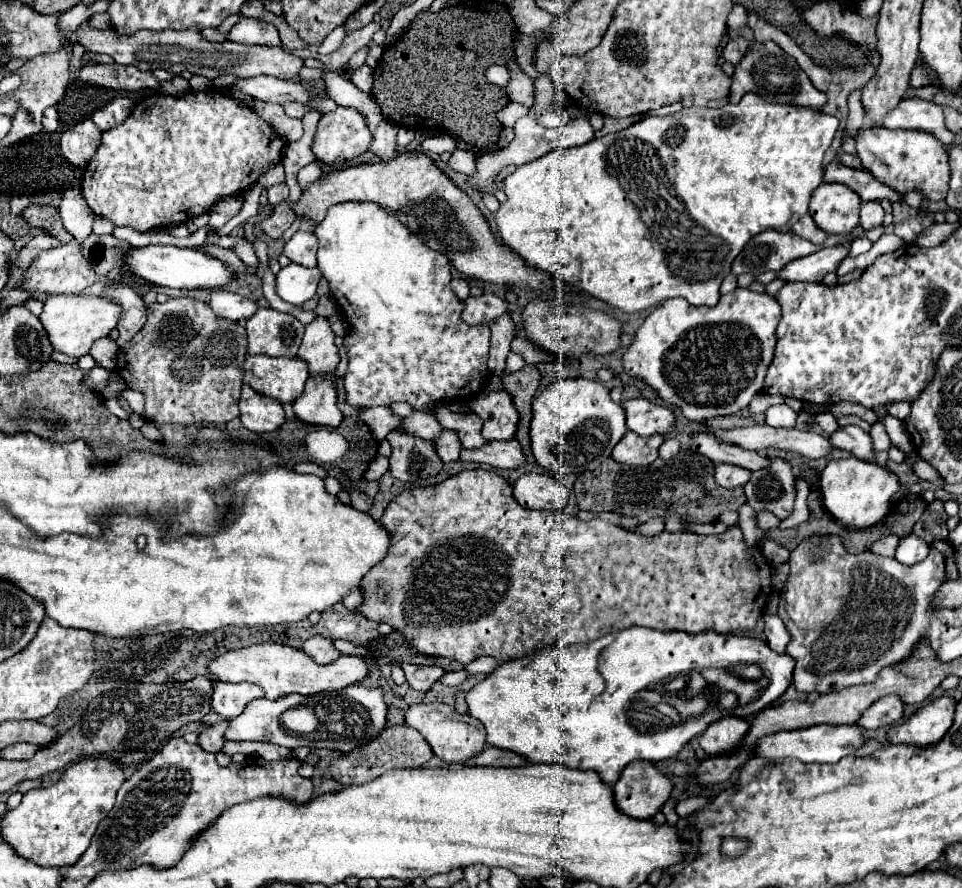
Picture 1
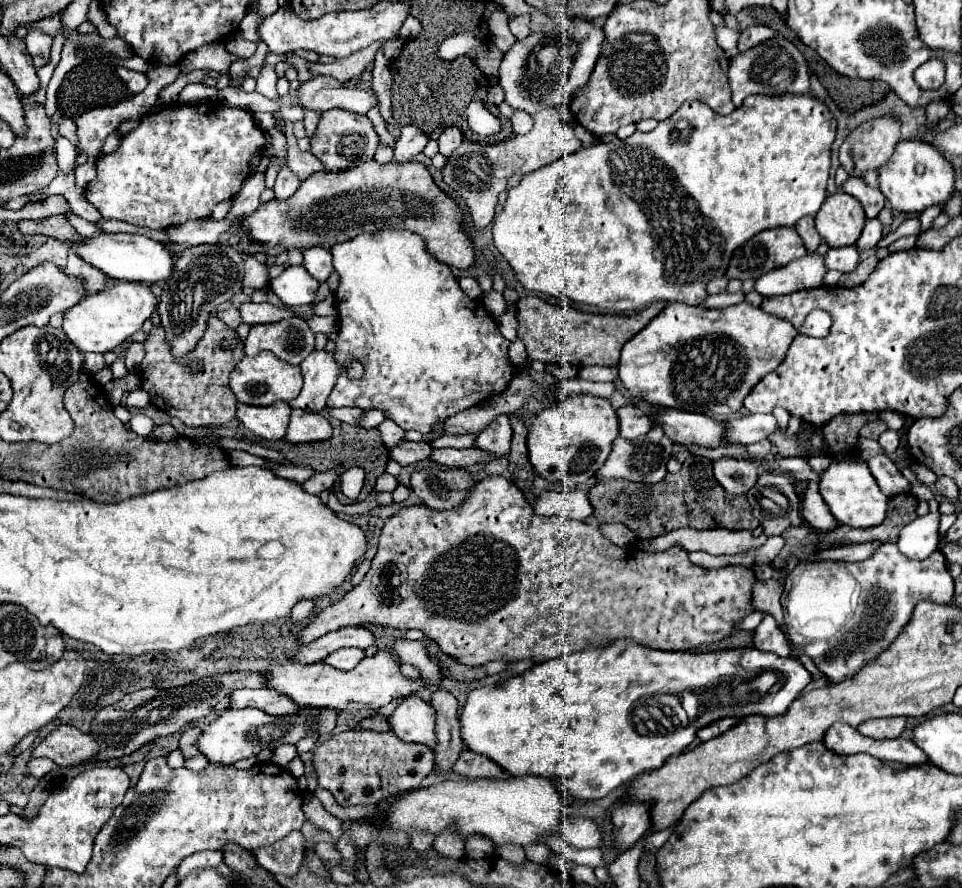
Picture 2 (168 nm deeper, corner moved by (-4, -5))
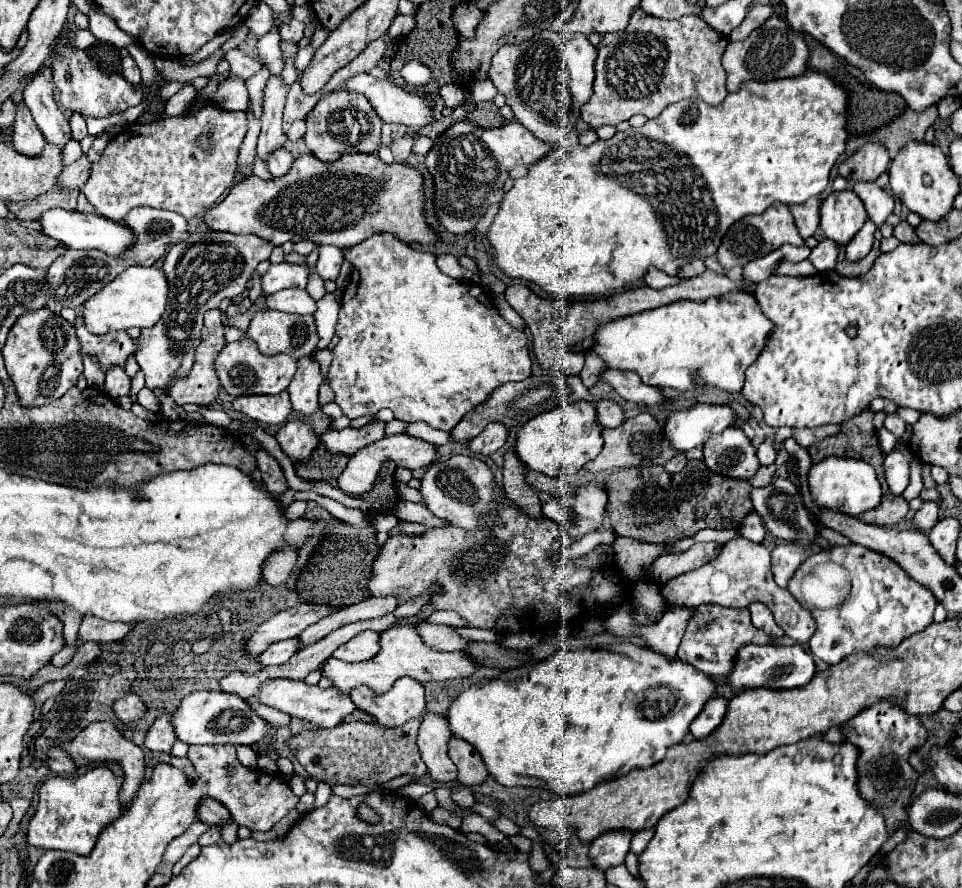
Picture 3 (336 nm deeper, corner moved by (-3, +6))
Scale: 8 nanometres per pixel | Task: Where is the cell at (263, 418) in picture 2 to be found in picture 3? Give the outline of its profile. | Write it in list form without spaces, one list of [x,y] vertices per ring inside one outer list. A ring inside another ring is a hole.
[[[282,391],[278,395],[248,395],[234,399],[234,411],[242,413],[252,421],[262,423],[286,423],[292,415],[292,405],[288,393]]]

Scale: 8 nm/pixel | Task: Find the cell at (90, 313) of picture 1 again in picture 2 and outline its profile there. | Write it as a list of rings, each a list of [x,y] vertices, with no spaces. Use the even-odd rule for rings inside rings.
[[[119,282],[113,290],[85,296],[77,306],[65,310],[61,328],[81,354],[109,352],[127,340],[133,332],[137,332],[147,318],[151,318],[155,302],[157,298],[151,294],[147,284]]]

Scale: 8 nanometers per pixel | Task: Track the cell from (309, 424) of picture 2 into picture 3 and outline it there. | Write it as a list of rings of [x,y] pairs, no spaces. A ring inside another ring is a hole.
[[[294,417],[290,419],[276,435],[276,441],[280,445],[280,449],[288,455],[288,459],[292,463],[300,463],[300,461],[308,461],[308,457],[312,455],[312,451],[318,447],[318,439],[316,433],[312,431],[312,427]]]

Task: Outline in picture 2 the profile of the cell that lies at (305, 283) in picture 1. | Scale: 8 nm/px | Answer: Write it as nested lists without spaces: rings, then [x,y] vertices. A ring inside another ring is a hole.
[[[289,266],[269,282],[269,288],[285,306],[301,306],[313,304],[319,282],[303,266]]]

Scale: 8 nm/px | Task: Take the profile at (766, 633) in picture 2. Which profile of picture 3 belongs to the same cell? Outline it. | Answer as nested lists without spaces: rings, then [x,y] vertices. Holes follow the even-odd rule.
[[[752,603],[752,605],[748,605],[748,611],[750,611],[750,615],[752,615],[754,627],[764,629],[764,631],[770,633],[770,635],[782,637],[782,629],[776,625],[776,621],[774,621],[774,617],[772,617],[772,611],[770,611],[764,603]]]

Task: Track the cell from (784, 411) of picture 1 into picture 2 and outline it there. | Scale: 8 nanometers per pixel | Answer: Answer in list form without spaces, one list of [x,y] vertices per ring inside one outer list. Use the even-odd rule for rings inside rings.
[[[773,414],[735,416],[735,418],[729,418],[725,424],[727,424],[727,438],[739,444],[759,442],[779,430]]]

